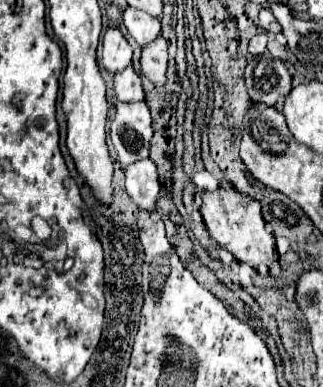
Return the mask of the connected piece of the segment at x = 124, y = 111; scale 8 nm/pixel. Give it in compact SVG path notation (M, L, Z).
M117 104L117 114L111 124L111 142L117 150L119 162L131 166L137 160L149 158L151 138L153 126L147 104Z

